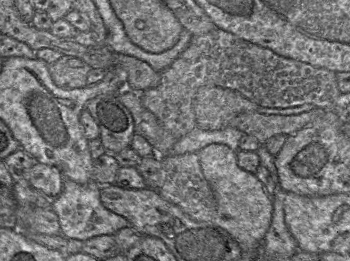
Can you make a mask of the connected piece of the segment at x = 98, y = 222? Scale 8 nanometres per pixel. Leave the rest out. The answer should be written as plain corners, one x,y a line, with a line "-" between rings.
63,178
61,192
51,200
49,207
57,215
60,234
63,237
84,242
100,235
113,235
119,229
129,225
125,218
103,206
100,200
100,187
93,182
80,185
70,179

